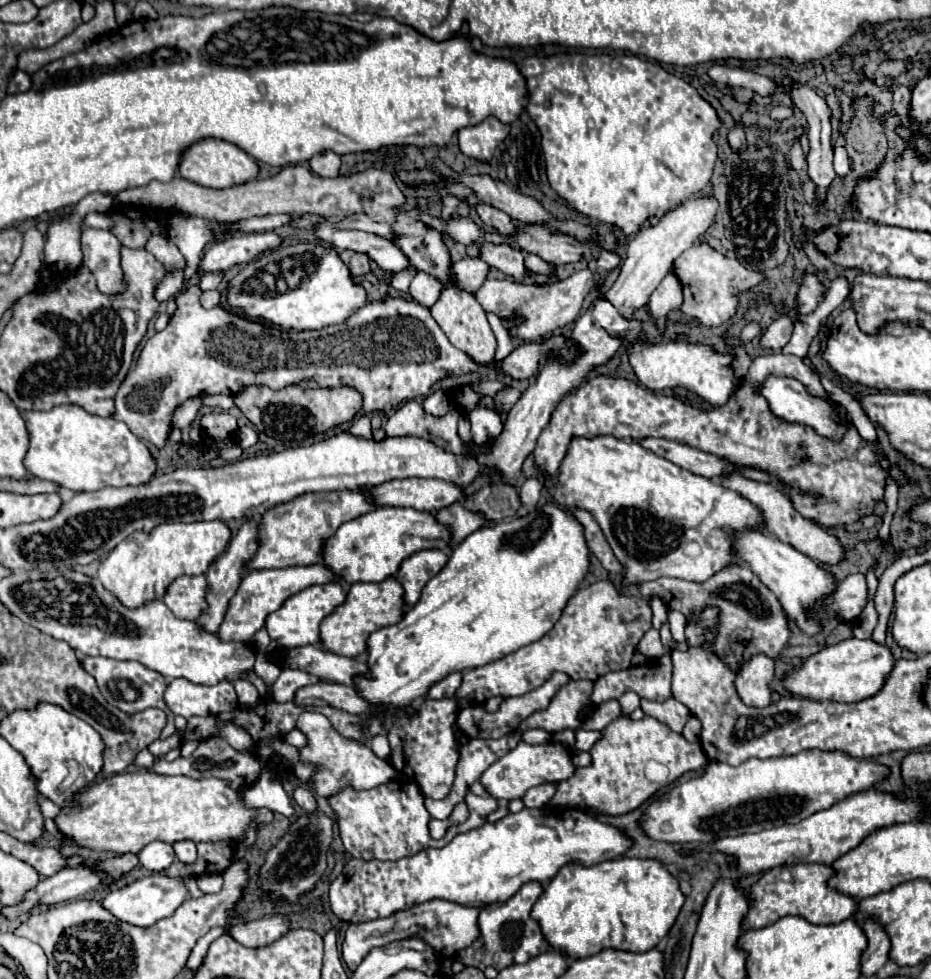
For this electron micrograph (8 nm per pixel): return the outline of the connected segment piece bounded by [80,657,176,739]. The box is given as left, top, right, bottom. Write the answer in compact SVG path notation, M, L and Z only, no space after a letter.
M82 657L80 665L82 665L84 671L88 671L96 679L102 697L112 707L118 707L118 709L122 709L124 713L130 713L130 715L140 713L148 707L158 707L168 715L168 725L162 731L162 739L168 739L176 731L174 713L166 707L164 697L162 697L162 693L166 689L166 683L164 683L164 677L160 673L146 669L138 661L116 661L116 659L108 659L108 657Z

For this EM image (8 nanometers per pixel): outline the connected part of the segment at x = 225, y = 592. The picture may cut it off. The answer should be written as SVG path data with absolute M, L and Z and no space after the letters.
M252 519L248 523L244 523L238 531L238 535L230 541L228 549L226 549L226 555L220 555L212 565L210 569L204 573L206 581L208 581L208 609L196 619L198 625L204 625L204 629L208 629L208 633L216 633L218 631L218 625L222 623L224 619L224 613L226 613L226 607L228 607L228 601L230 597L236 593L238 585L240 585L240 579L246 575L246 563L248 559L254 555L258 543L256 543L256 527L258 527L258 521Z

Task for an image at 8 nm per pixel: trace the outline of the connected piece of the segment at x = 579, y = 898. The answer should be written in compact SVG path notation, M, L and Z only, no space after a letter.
M610 859L592 867L582 867L580 863L564 865L556 877L544 887L544 893L532 907L532 919L538 921L544 939L560 953L570 959L592 957L602 949L624 949L632 953L644 953L654 949L660 939L666 937L668 929L676 921L680 907L684 905L684 895L674 879L660 861L654 859Z

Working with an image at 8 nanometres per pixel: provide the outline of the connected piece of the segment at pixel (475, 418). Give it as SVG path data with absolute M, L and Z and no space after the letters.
M476 407L472 413L468 413L468 419L472 423L472 443L478 447L486 445L502 433L502 421L492 409Z

